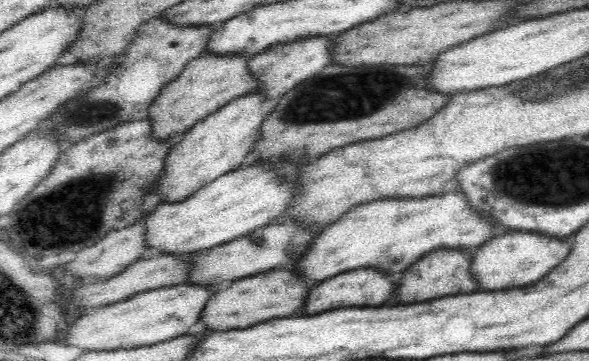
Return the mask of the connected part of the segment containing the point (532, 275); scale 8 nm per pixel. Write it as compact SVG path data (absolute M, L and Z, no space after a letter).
M502 231L486 244L474 249L474 274L478 279L479 290L502 290L512 287L529 285L543 276L552 268L556 268L570 254L573 236L556 237L538 231Z

